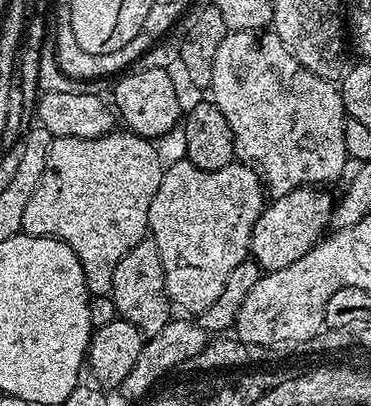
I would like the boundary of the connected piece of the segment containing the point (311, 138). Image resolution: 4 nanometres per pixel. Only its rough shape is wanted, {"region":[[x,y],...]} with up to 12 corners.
{"region":[[228,30],[209,94],[272,196],[349,166],[340,88]]}

